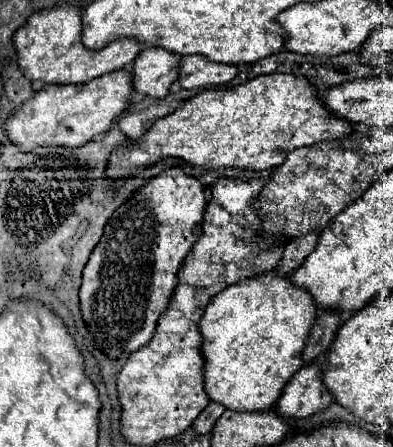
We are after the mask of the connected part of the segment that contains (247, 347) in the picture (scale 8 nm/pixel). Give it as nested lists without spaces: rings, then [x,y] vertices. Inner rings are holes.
[[[273,272],[221,290],[199,320],[209,400],[235,412],[275,408],[283,386],[301,368],[301,346],[315,320],[315,310],[309,292],[293,286],[287,276],[273,276]]]

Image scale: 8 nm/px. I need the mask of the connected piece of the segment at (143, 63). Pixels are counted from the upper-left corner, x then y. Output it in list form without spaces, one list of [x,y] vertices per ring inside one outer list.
[[[143,48],[133,60],[133,90],[151,98],[165,98],[169,86],[177,80],[177,64],[181,56],[161,52],[159,48]]]

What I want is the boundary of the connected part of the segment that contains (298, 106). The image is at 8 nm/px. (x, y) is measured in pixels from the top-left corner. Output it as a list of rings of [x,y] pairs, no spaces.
[[[265,74],[245,84],[233,88],[217,88],[217,90],[203,90],[197,96],[189,98],[179,106],[173,114],[159,118],[153,126],[139,138],[129,140],[127,146],[117,146],[109,160],[105,178],[123,180],[133,178],[141,168],[149,168],[163,158],[181,158],[189,166],[203,168],[203,170],[225,170],[225,168],[239,168],[239,170],[269,170],[277,164],[283,164],[285,156],[297,148],[307,144],[323,142],[323,140],[339,140],[351,134],[353,126],[331,112],[325,112],[325,106],[317,94],[317,90],[307,82],[307,78],[297,78],[291,74]]]

